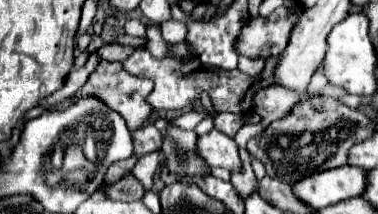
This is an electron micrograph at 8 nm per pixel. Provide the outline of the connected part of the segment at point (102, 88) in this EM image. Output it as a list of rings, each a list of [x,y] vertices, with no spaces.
[[[103,62],[95,70],[95,74],[89,76],[89,80],[83,84],[83,88],[81,88],[79,94],[83,98],[93,96],[93,98],[101,100],[111,110],[119,112],[125,118],[129,130],[137,130],[137,128],[141,128],[145,124],[145,120],[151,114],[151,106],[147,106],[147,100],[145,100],[151,90],[153,90],[153,82],[151,80],[141,80],[141,78],[135,78],[135,76],[127,74],[123,70],[123,64],[121,62]]]

